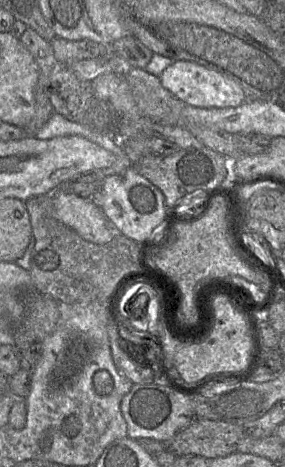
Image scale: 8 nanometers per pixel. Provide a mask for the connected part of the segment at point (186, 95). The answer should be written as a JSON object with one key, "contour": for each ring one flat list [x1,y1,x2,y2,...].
{"contour":[[174,61,160,75,162,86,177,99,198,108,229,108,245,102,248,95,232,79,190,61]]}

